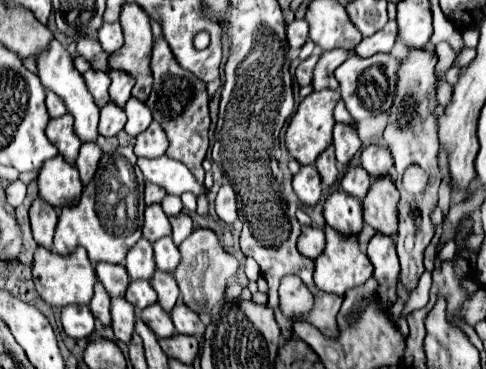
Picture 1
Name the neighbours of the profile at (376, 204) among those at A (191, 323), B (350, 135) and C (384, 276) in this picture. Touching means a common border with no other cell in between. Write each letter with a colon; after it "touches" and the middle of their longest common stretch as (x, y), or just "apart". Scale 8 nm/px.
A: apart
B: apart
C: touches (386, 234)

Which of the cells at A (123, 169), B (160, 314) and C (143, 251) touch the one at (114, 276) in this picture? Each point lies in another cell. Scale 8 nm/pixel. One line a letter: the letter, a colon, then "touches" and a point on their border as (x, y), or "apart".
A: touches (109, 262)
B: apart
C: touches (127, 271)

